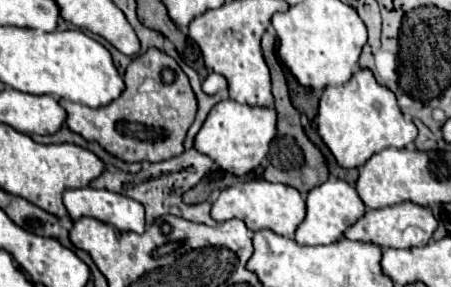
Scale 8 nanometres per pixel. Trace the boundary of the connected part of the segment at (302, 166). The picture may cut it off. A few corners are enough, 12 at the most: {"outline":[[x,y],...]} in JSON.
{"outline":[[275,29],[263,35],[271,69],[277,137],[267,181],[307,195],[327,181],[327,159],[301,127],[275,53]]}

